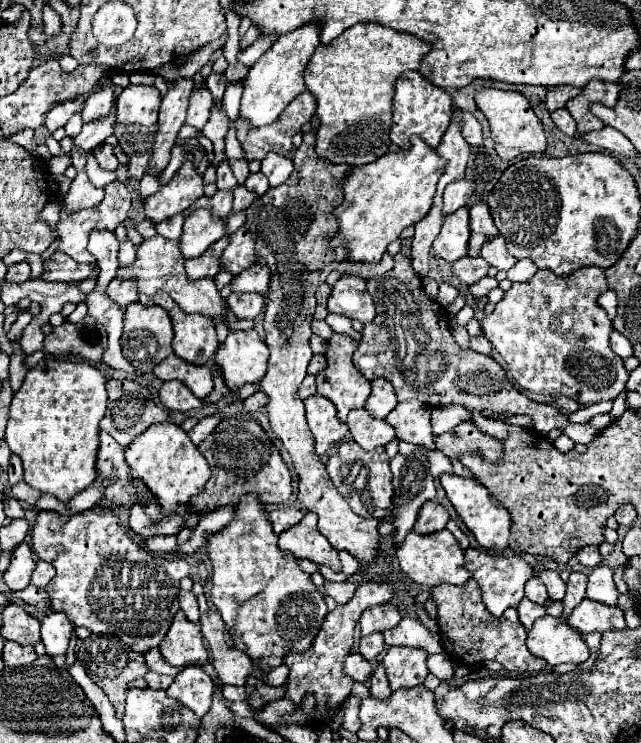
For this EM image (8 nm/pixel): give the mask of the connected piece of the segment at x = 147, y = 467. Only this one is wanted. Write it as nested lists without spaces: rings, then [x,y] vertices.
[[[172,422],[152,424],[142,436],[134,438],[126,448],[126,460],[130,474],[140,478],[154,492],[154,496],[158,496],[158,502],[166,512],[174,510],[178,502],[188,502],[194,494],[200,494],[210,478],[210,468],[200,450],[192,444],[188,434]]]

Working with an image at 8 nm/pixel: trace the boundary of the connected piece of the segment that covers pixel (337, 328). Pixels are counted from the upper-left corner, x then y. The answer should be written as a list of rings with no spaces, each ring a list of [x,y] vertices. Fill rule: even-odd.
[[[329,313],[326,316],[326,324],[330,324],[330,328],[336,333],[350,336],[350,338],[354,338],[356,342],[362,340],[362,334],[353,329],[352,320],[341,314]],[[346,324],[348,324],[348,326],[346,326]]]

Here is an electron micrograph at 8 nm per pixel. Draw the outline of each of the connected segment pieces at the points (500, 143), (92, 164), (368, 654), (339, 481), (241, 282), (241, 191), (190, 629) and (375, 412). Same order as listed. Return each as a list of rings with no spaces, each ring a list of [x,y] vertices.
[[[480,88],[476,92],[476,104],[484,112],[486,120],[490,122],[492,140],[496,142],[496,152],[504,160],[512,160],[518,154],[538,154],[546,148],[546,136],[542,130],[542,122],[534,114],[530,102],[524,94],[512,90],[498,90],[498,88]]]
[[[90,152],[90,160],[88,160],[88,164],[86,164],[86,174],[88,174],[90,182],[92,182],[96,188],[102,188],[102,186],[106,186],[110,180],[116,180],[114,172],[106,172],[106,170],[102,170],[102,168],[98,166],[98,162],[96,162],[96,158],[94,158],[92,152]]]
[[[368,634],[360,638],[360,654],[366,660],[376,660],[376,656],[384,650],[384,636],[382,634]]]
[[[346,440],[332,452],[326,468],[334,488],[358,516],[372,516],[380,520],[390,516],[390,496],[394,494],[388,462],[390,458],[384,448],[366,452],[354,440]]]
[[[252,264],[250,268],[236,274],[230,282],[232,292],[258,292],[266,294],[266,284],[270,280],[270,270],[260,264]]]
[[[236,186],[234,190],[234,212],[242,212],[250,206],[252,200],[256,200],[256,194],[250,192],[246,186]]]
[[[178,610],[168,634],[158,646],[164,660],[174,668],[184,668],[190,664],[204,664],[208,660],[208,652],[202,644],[200,624],[192,624]]]
[[[378,378],[372,382],[372,394],[366,400],[366,410],[374,416],[374,418],[384,418],[386,414],[390,414],[390,410],[398,404],[396,396],[394,396],[394,388],[390,386],[388,380]]]

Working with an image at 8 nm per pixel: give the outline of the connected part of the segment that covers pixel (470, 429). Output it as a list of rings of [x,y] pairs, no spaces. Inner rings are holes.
[[[460,422],[454,430],[436,436],[434,442],[436,450],[444,452],[448,458],[460,458],[462,454],[470,452],[482,456],[488,462],[504,460],[502,440],[478,430],[472,422]]]

